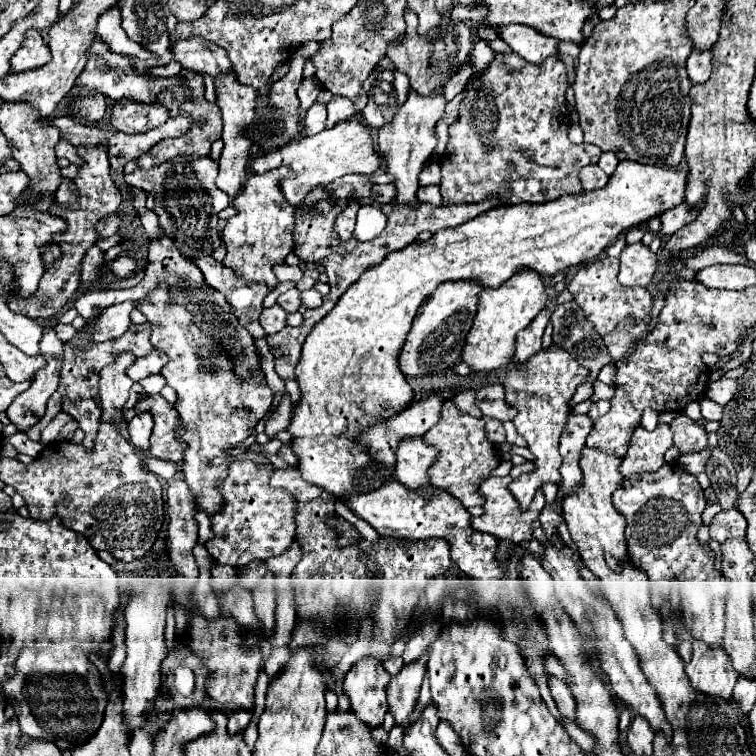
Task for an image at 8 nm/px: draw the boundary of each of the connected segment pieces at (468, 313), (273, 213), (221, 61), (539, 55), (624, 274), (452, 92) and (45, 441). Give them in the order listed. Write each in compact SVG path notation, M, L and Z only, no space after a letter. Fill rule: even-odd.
M443 282L437 286L437 290L419 308L419 316L415 316L399 356L399 366L405 376L443 374L449 366L461 362L463 342L477 314L477 300L481 292L483 286L479 286L479 282Z
M277 168L263 174L251 174L243 182L241 192L231 200L231 206L237 210L233 218L227 220L221 236L227 246L225 264L235 270L243 280L261 280L267 282L269 290L275 288L277 278L273 272L275 264L285 262L285 256L293 250L293 206L283 198L279 182L283 178L295 178L291 170Z
M187 38L179 42L171 42L171 52L183 68L193 72L205 72L209 76L217 76L221 72L229 72L233 66L227 58L227 52L211 42L203 42L203 38Z
M499 26L499 38L527 62L539 64L545 58L557 54L559 40L547 38L529 26Z
M641 242L627 244L619 260L619 282L623 286L647 286L659 268L659 258Z
M465 62L465 64L461 66L457 78L451 80L451 82L447 82L447 86L445 86L445 100L447 100L447 102L453 100L453 98L455 98L455 96L465 88L469 76L471 76L471 62Z
M60 411L56 417L48 424L48 426L41 432L40 443L44 446L54 442L60 433L62 427L69 421L72 421L73 417L64 411Z

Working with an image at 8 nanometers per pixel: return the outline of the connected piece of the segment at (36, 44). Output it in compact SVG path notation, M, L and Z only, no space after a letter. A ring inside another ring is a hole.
M31 30L23 46L11 58L11 72L17 74L17 72L33 70L33 68L39 68L41 64L47 64L49 60L51 60L51 52L45 46L41 34L37 30Z

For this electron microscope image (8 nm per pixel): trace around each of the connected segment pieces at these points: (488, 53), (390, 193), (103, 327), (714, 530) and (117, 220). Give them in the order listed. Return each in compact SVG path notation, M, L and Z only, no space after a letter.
M479 40L475 46L473 46L473 52L471 52L471 60L473 60L473 70L475 74L483 74L483 70L489 66L489 62L493 60L495 52L489 48L487 42Z
M375 184L371 191L371 197L379 204L390 203L396 194L395 186L390 184Z
M121 302L121 304L109 306L105 312L101 312L93 322L93 328L89 332L85 332L85 334L89 334L87 346L123 336L125 330L131 326L131 318L129 318L131 310L133 310L131 302Z
M737 508L721 510L709 524L711 538L715 538L717 542L725 542L729 538L745 538L745 530L747 530L745 516Z
M111 214L109 218L101 218L101 222L97 224L97 234L99 234L99 238L115 236L119 232L119 226L121 226L121 216Z

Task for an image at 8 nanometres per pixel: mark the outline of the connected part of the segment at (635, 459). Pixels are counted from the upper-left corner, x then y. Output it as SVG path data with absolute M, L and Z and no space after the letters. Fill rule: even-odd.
M659 424L653 432L637 428L631 438L631 448L625 454L619 470L625 478L637 472L653 472L663 466L663 456L667 448L673 446L669 424Z

